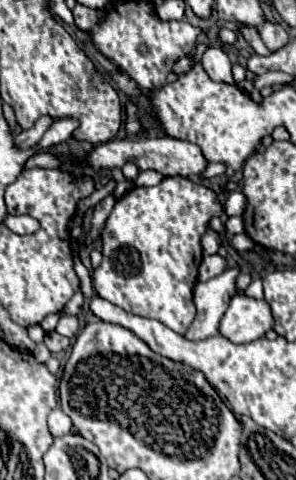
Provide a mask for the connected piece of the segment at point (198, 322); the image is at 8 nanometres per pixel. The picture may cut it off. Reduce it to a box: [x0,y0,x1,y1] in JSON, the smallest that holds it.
[184,268,238,340]

